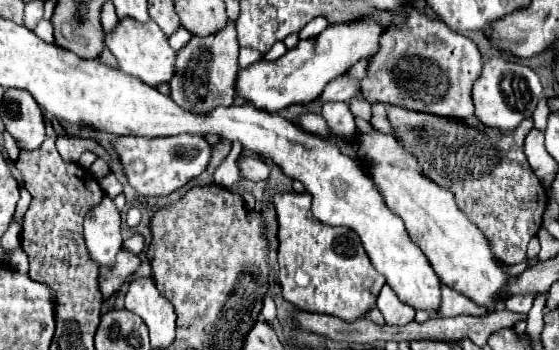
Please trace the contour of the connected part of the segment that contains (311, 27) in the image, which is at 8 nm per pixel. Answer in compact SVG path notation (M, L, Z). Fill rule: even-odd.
M315 17L313 21L309 21L303 29L301 29L301 33L299 33L299 37L301 39L307 39L307 37L315 37L315 35L319 35L325 27L327 27L329 23L327 23L327 19L325 17Z

